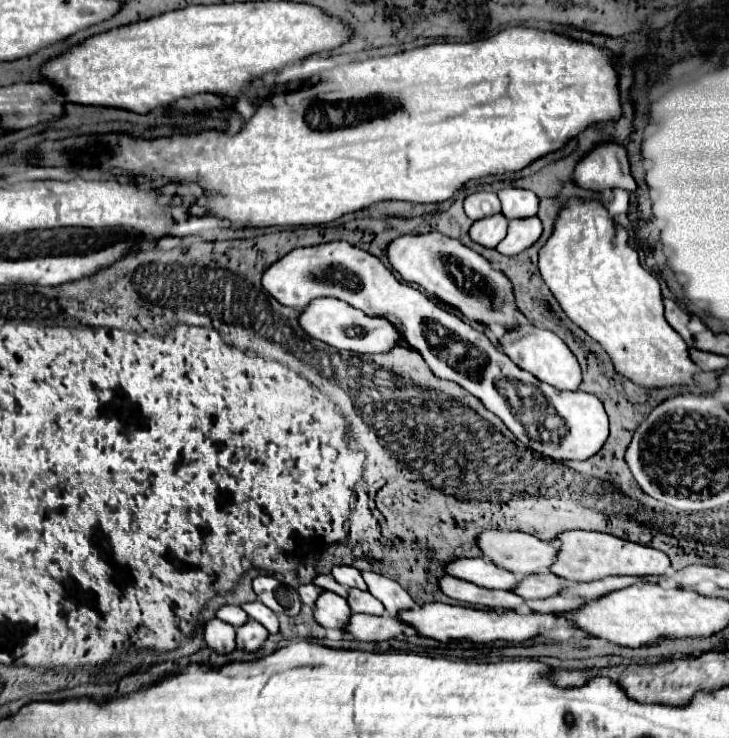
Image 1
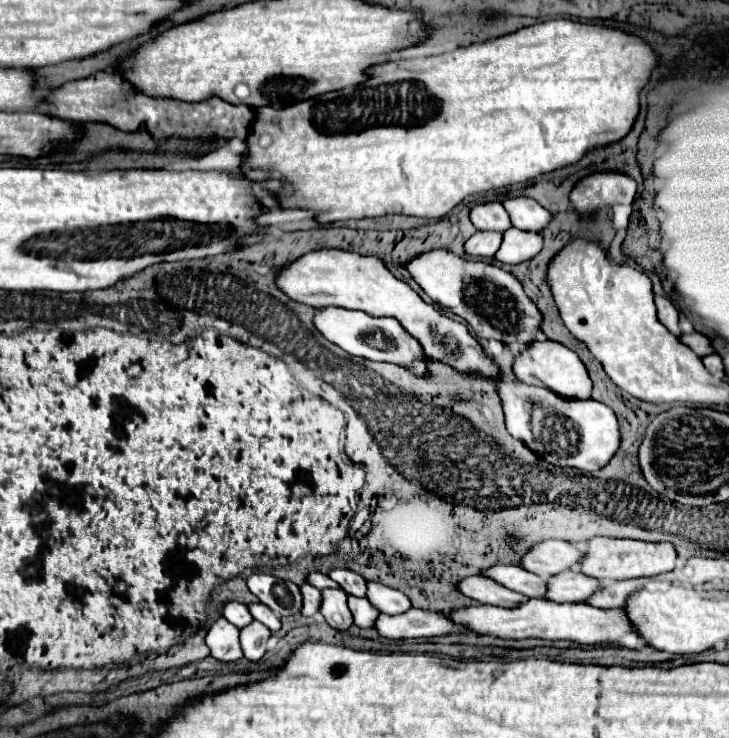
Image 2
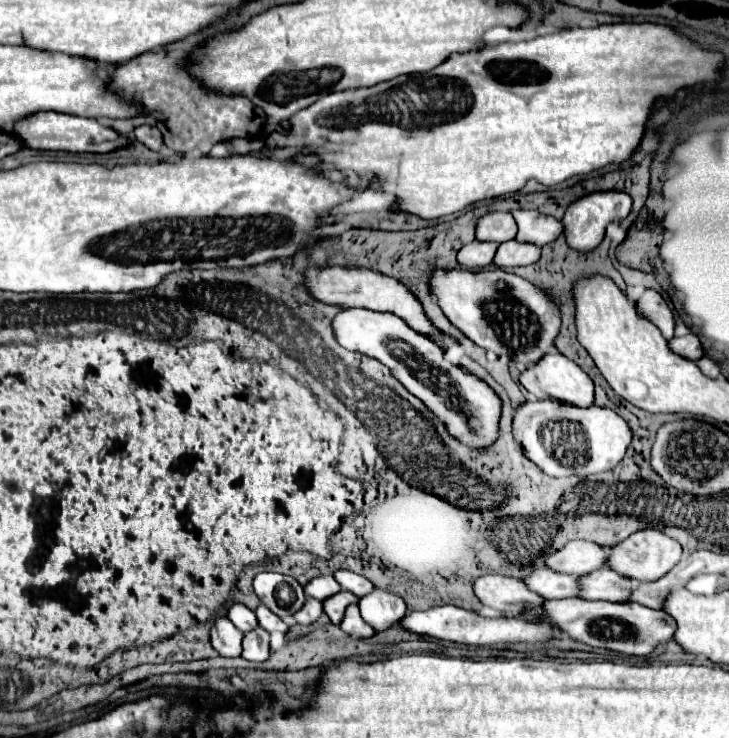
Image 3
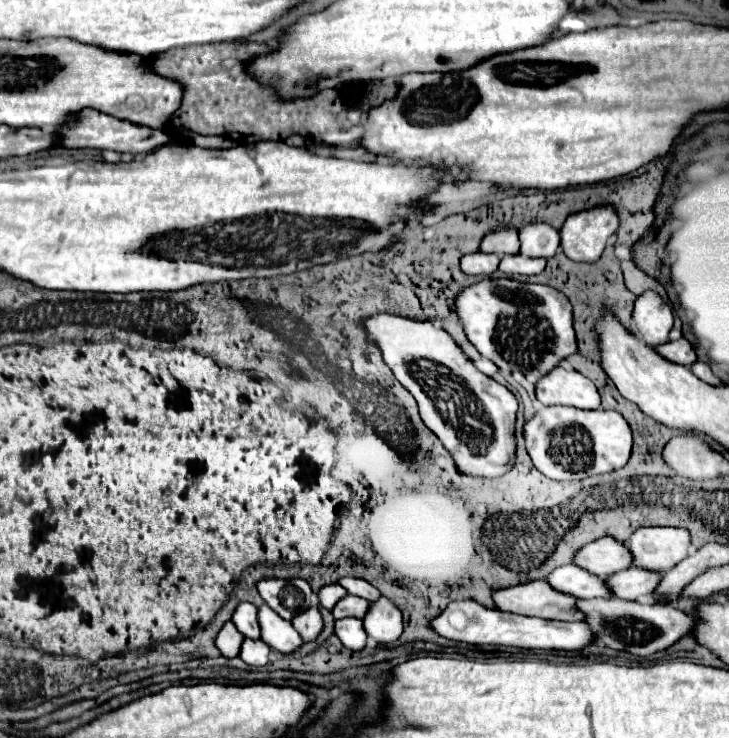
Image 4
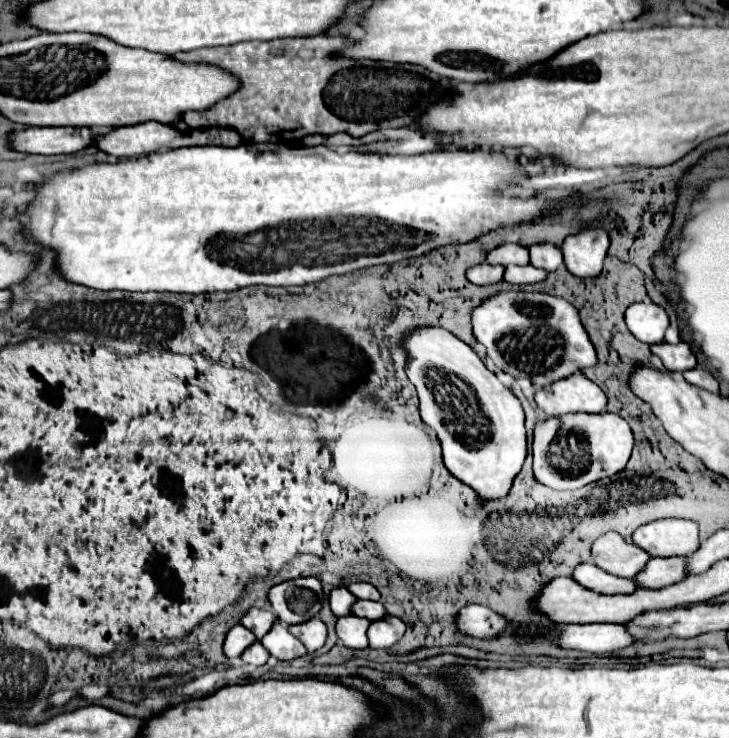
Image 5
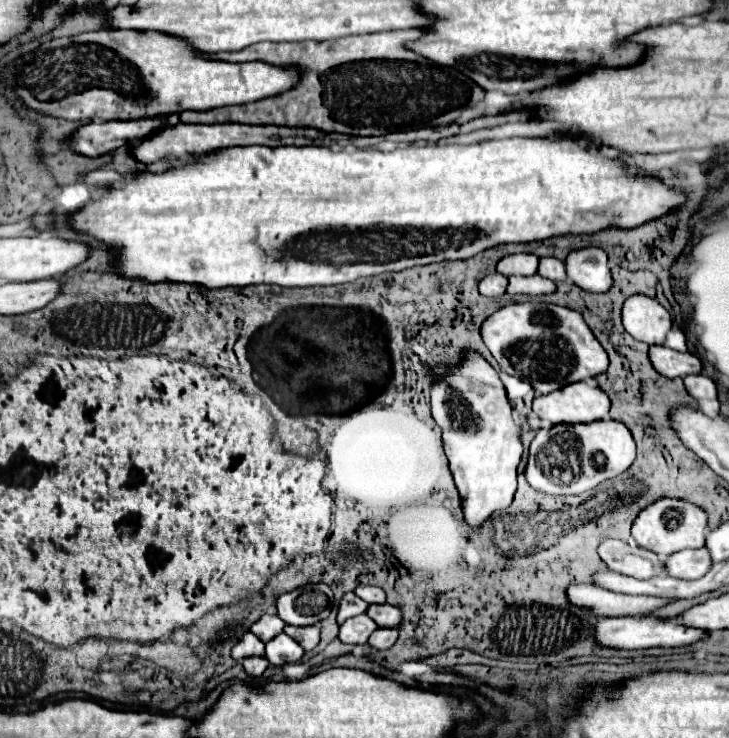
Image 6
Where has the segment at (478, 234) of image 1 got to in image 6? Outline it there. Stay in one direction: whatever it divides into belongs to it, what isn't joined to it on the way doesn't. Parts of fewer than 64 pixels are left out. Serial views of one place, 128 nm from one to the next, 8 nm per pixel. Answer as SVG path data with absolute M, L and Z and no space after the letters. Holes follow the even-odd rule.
M492 272L488 276L484 276L478 284L480 288L480 294L482 296L488 296L488 298L496 298L496 296L502 296L506 292L506 286L508 286L508 278L498 274L498 272Z

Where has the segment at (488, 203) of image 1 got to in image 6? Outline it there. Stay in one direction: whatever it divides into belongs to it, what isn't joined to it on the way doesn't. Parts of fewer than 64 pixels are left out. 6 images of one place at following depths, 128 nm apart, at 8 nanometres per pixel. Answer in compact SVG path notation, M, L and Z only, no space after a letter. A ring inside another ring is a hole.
M510 254L496 264L496 270L504 276L510 276L510 274L530 276L530 274L536 274L536 268L538 268L538 258L534 254Z

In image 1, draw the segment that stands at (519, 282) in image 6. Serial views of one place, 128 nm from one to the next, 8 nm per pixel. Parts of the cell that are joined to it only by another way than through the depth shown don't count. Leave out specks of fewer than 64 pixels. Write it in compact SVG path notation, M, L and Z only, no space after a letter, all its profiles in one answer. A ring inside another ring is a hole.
M530 216L526 220L510 220L508 234L496 248L506 256L514 256L516 252L522 252L524 248L528 248L528 244L536 242L540 234L542 234L542 224L538 216Z

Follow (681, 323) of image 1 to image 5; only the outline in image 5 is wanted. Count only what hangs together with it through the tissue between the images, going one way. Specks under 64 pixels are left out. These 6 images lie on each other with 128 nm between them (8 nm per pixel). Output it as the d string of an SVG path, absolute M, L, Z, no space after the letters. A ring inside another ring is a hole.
M636 302L626 310L628 330L644 344L664 342L664 332L670 324L668 314L654 302Z

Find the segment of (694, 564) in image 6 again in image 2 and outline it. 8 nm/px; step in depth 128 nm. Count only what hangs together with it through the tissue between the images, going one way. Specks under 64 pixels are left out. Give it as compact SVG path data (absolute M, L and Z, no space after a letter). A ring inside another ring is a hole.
M564 570L548 578L544 598L552 602L584 602L598 590L598 586L600 582L596 578L588 578L574 570Z

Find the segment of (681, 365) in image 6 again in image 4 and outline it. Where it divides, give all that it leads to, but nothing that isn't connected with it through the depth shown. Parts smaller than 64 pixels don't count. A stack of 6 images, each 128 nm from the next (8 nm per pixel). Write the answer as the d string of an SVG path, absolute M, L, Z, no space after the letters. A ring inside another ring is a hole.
M680 338L676 342L660 344L660 346L656 346L656 350L660 352L660 356L664 356L666 360L674 360L676 364L690 366L690 364L696 362L696 352L686 338Z

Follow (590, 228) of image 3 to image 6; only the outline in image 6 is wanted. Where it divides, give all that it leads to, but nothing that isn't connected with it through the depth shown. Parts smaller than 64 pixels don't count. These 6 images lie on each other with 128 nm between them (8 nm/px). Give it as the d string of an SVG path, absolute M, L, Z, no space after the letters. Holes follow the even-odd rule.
M598 246L572 250L564 260L564 264L566 264L566 276L576 286L588 292L606 292L606 288L612 286L606 252Z

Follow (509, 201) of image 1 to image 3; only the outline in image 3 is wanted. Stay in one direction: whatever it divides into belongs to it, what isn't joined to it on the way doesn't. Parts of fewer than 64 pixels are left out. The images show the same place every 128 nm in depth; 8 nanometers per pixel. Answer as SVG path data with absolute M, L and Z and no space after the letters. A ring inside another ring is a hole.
M512 210L512 214L518 224L516 240L520 242L544 246L556 240L556 236L560 236L560 232L564 230L560 220L556 220L554 216L542 214L538 210Z

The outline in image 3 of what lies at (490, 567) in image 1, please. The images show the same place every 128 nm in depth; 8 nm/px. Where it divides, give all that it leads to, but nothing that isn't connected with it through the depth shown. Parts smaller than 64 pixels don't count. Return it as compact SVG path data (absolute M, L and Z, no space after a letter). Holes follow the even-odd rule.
M536 568L524 576L522 582L546 600L576 596L576 576L564 576L560 572L552 572L550 568Z

